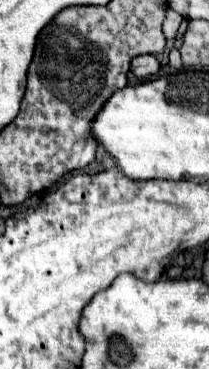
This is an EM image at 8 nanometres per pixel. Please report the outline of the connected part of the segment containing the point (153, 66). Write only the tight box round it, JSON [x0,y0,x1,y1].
[130,54,160,78]

